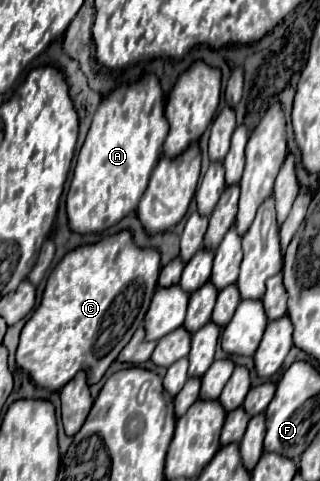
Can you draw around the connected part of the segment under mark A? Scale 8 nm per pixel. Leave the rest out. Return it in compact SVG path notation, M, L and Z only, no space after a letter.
M153 74L135 84L121 84L101 100L67 192L65 204L71 230L81 234L101 232L137 208L169 130L163 110L163 90Z

